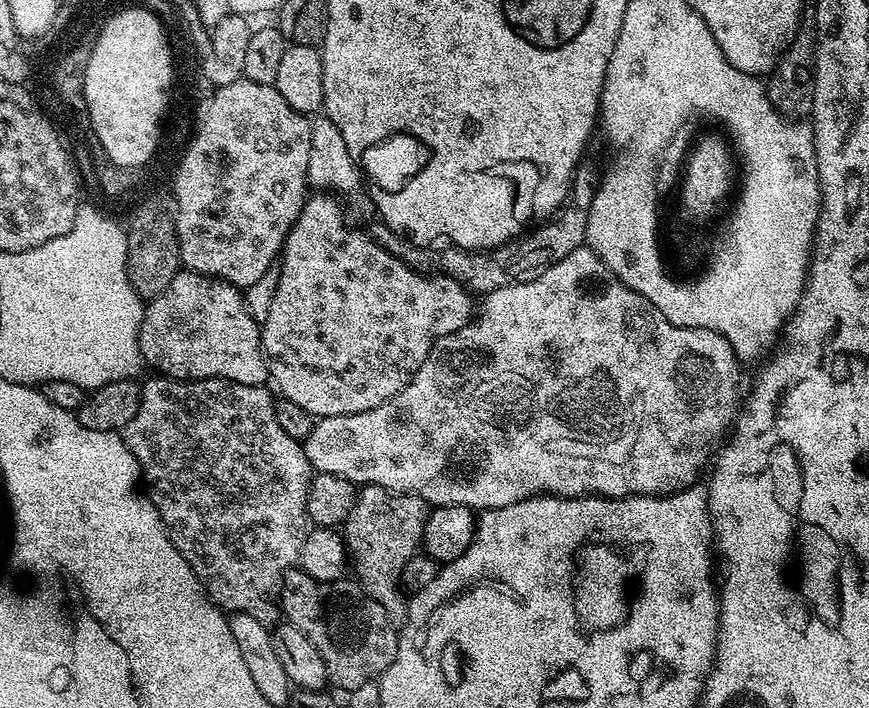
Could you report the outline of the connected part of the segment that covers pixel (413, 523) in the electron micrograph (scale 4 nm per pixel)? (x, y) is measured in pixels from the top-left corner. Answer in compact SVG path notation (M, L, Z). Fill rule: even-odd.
M366 484L357 491L354 506L342 525L350 568L356 571L355 579L359 587L364 595L382 606L388 619L396 626L403 625L408 619L409 601L400 586L402 566L406 566L406 562L411 556L417 555L421 547L428 513L426 501L421 496L394 492L377 484Z

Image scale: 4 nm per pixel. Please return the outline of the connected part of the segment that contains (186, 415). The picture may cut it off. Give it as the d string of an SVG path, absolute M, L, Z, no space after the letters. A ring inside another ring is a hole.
M156 374L153 377L153 380L143 381L138 414L134 414L134 418L130 418L130 422L122 430L123 442L130 450L130 454L134 454L140 467L146 495L158 510L169 540L180 551L190 570L194 570L194 574L200 580L201 588L208 593L209 600L225 613L241 612L267 626L275 625L282 612L276 601L278 581L281 579L282 570L291 569L300 555L302 539L300 527L306 524L304 502L308 497L308 481L314 475L314 469L306 458L301 441L290 438L290 434L286 434L282 426L278 426L276 400L267 392L267 387L239 384L233 380L174 380L167 374Z

